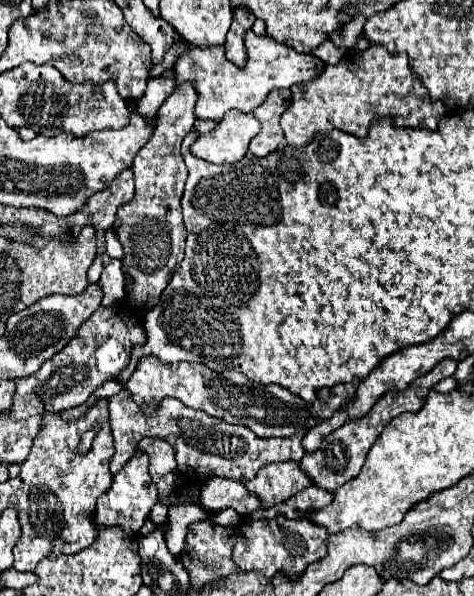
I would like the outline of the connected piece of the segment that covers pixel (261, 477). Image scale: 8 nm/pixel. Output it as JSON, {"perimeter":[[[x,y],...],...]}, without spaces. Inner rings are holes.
{"perimeter":[[[292,461],[270,463],[262,467],[262,471],[258,471],[252,481],[246,481],[248,491],[258,495],[264,507],[286,501],[310,485],[312,481],[308,479],[308,475],[300,469],[298,463]]]}

